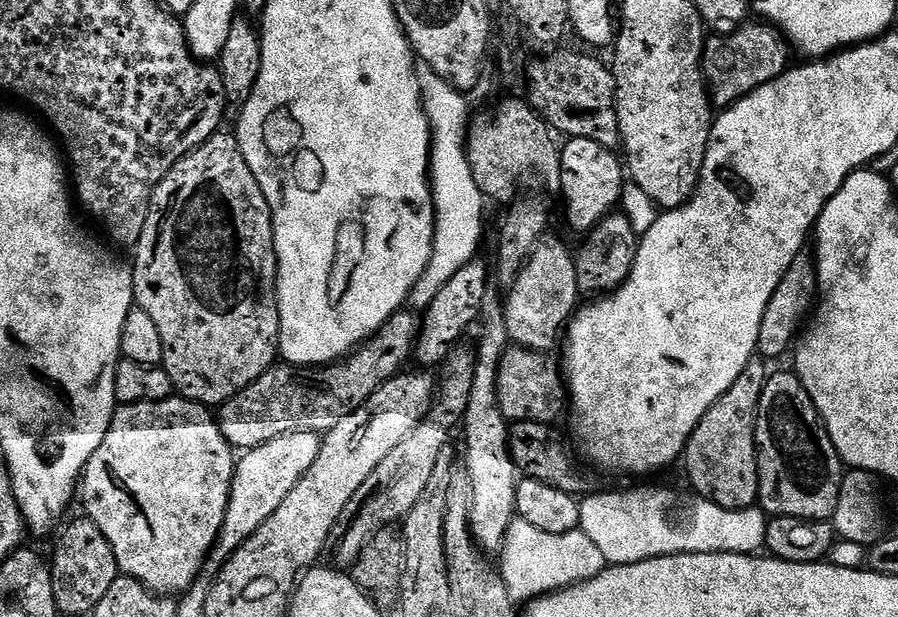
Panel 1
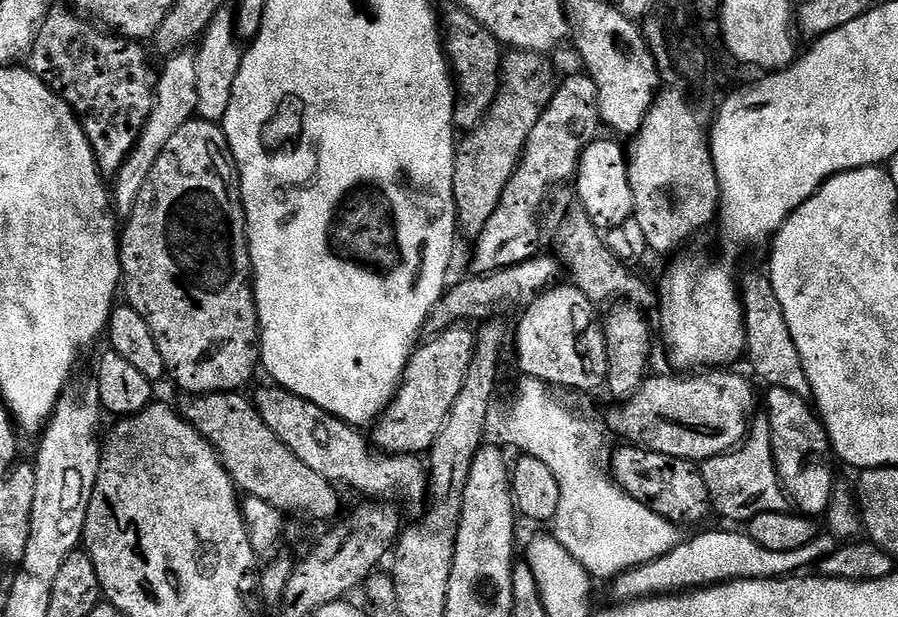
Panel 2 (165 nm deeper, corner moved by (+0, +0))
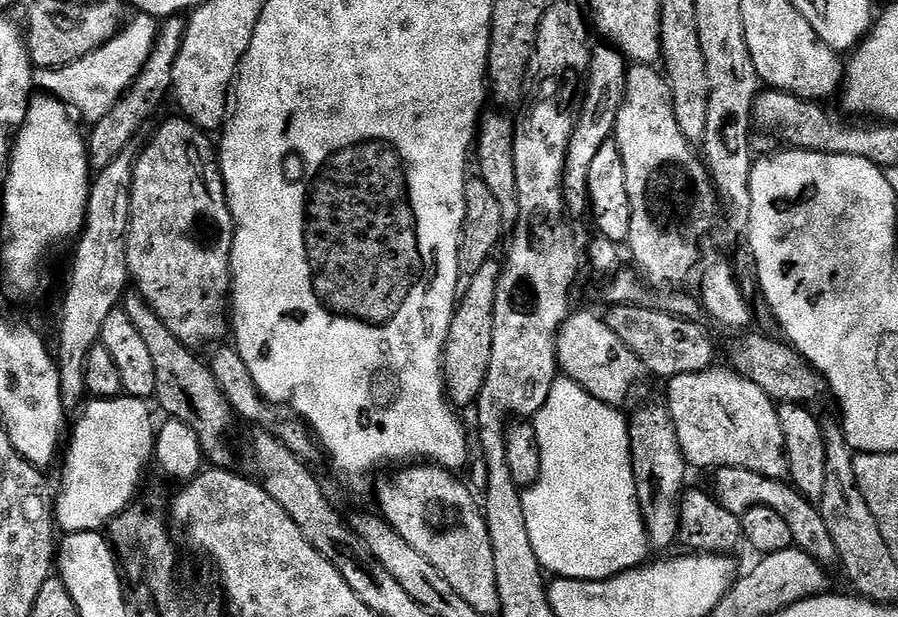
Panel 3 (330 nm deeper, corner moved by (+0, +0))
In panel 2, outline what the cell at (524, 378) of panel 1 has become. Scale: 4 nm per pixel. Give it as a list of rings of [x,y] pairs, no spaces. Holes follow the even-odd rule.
[[[696,370],[691,374],[672,374],[676,376],[649,375],[647,379],[645,379],[644,385],[642,385],[629,400],[623,401],[619,406],[612,406],[616,408],[612,408],[608,412],[609,429],[607,428],[607,431],[609,433],[612,431],[614,435],[621,436],[621,438],[624,439],[621,441],[627,442],[629,445],[637,448],[654,450],[658,454],[670,454],[670,458],[682,458],[683,460],[690,460],[693,462],[703,462],[715,456],[720,456],[724,452],[730,452],[733,448],[738,448],[743,444],[745,436],[748,435],[750,421],[754,415],[754,409],[752,409],[753,381],[749,379],[747,375],[745,375],[746,377],[739,376],[738,373],[732,371],[736,370]]]

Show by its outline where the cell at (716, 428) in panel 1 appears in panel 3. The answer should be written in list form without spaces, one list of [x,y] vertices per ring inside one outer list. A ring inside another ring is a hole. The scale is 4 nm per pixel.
[[[717,468],[710,485],[710,491],[723,508],[730,510],[738,517],[752,507],[769,507],[774,510],[790,526],[793,534],[793,545],[802,549],[810,558],[814,558],[825,566],[835,565],[840,559],[834,546],[834,538],[830,538],[830,530],[826,530],[826,522],[822,522],[819,507],[805,498],[797,488],[784,480],[766,478],[762,474],[754,474],[754,470],[741,468]]]

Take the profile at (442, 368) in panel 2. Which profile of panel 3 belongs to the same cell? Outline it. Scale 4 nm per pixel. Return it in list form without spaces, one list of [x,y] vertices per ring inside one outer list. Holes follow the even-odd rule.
[[[495,259],[486,261],[482,270],[470,278],[470,286],[463,288],[448,327],[444,343],[444,382],[448,399],[457,410],[471,409],[482,394],[482,386],[486,386],[490,346],[494,343],[494,298],[498,294],[499,277],[500,264]]]

